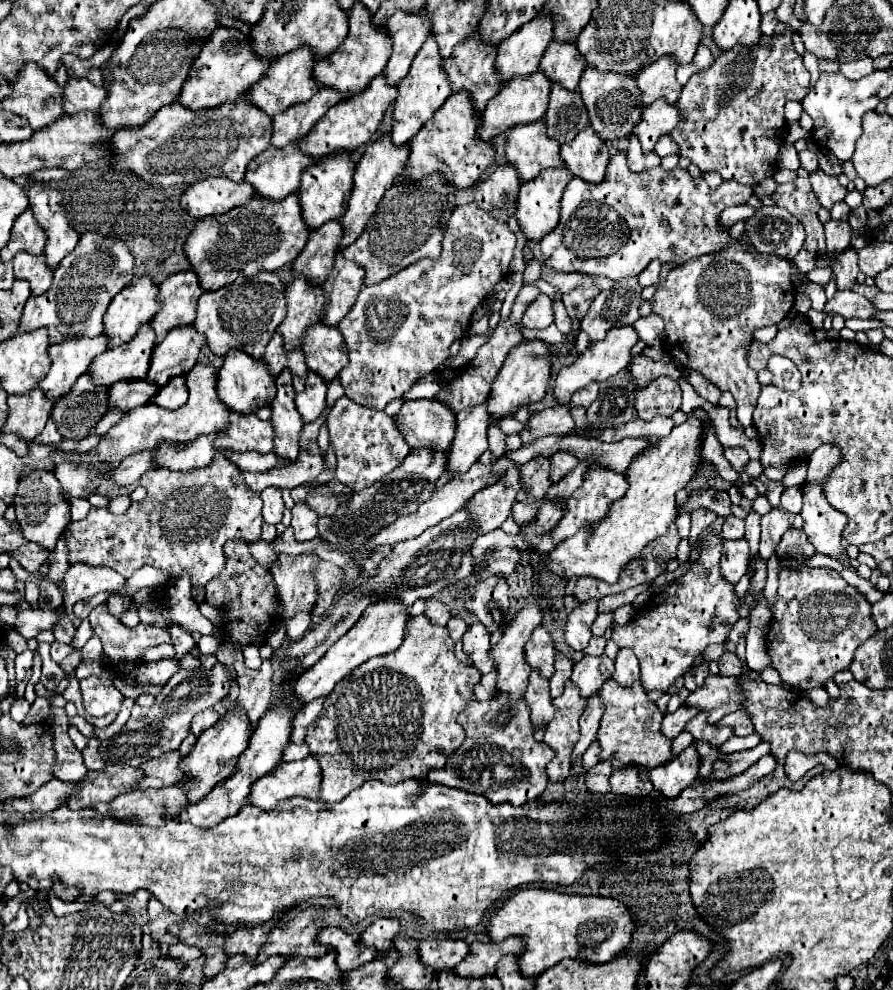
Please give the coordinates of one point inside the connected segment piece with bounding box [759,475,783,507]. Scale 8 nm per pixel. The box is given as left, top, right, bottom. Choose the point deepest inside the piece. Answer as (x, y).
(774, 488)

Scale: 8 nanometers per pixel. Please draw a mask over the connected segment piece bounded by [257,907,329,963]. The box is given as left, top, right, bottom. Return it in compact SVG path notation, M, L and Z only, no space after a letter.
M309 907L303 909L285 927L273 927L265 945L259 951L257 961L261 963L271 955L281 955L285 959L301 957L303 961L309 957L323 957L325 953L329 953L329 949L315 941L321 929L319 921L321 921L319 909Z

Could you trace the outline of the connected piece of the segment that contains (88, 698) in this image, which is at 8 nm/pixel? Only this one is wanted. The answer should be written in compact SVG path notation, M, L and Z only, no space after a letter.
M105 671L101 675L91 675L81 679L83 707L91 717L103 717L107 713L118 713L124 696L113 687L117 671Z

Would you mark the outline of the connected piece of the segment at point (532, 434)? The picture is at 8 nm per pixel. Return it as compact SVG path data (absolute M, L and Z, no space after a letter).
M555 405L555 407L543 409L539 415L533 415L527 421L527 425L529 425L529 431L521 433L523 443L535 441L535 439L551 435L551 433L567 435L567 433L573 433L573 429L575 429L575 421L573 421L567 405Z

